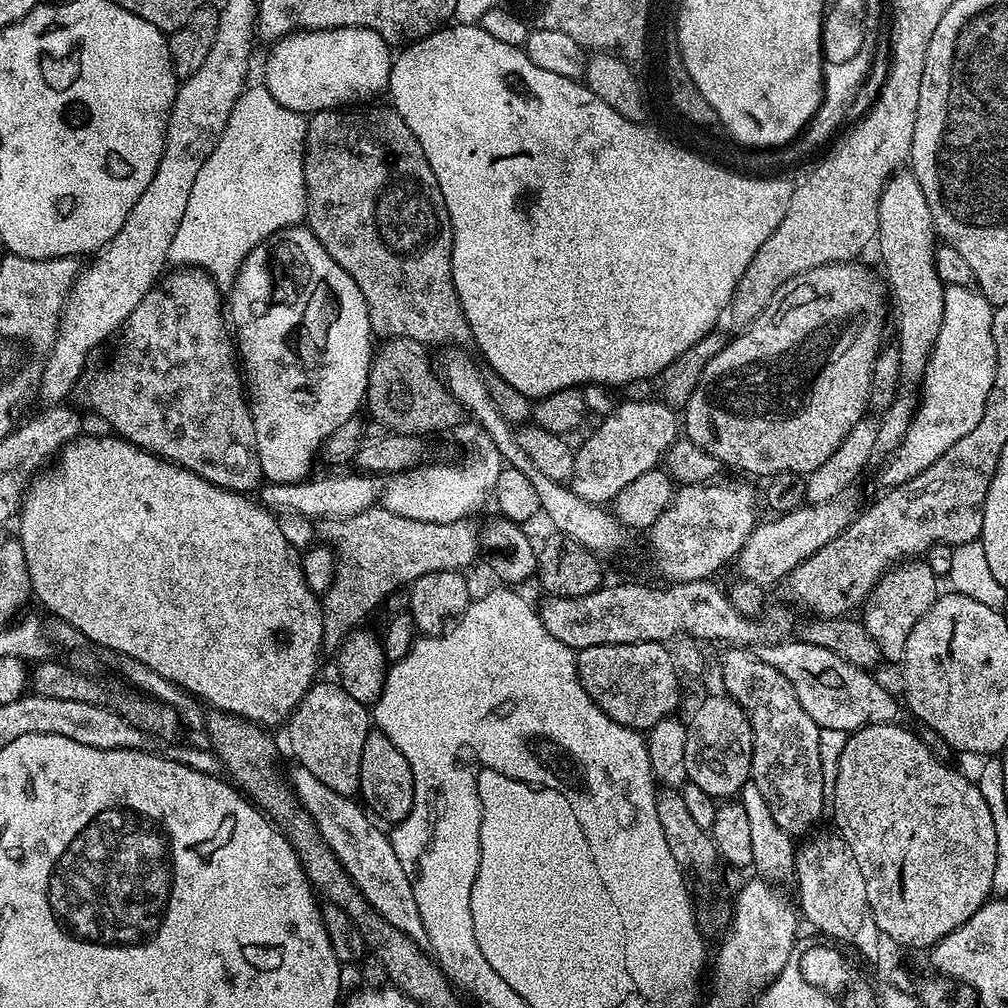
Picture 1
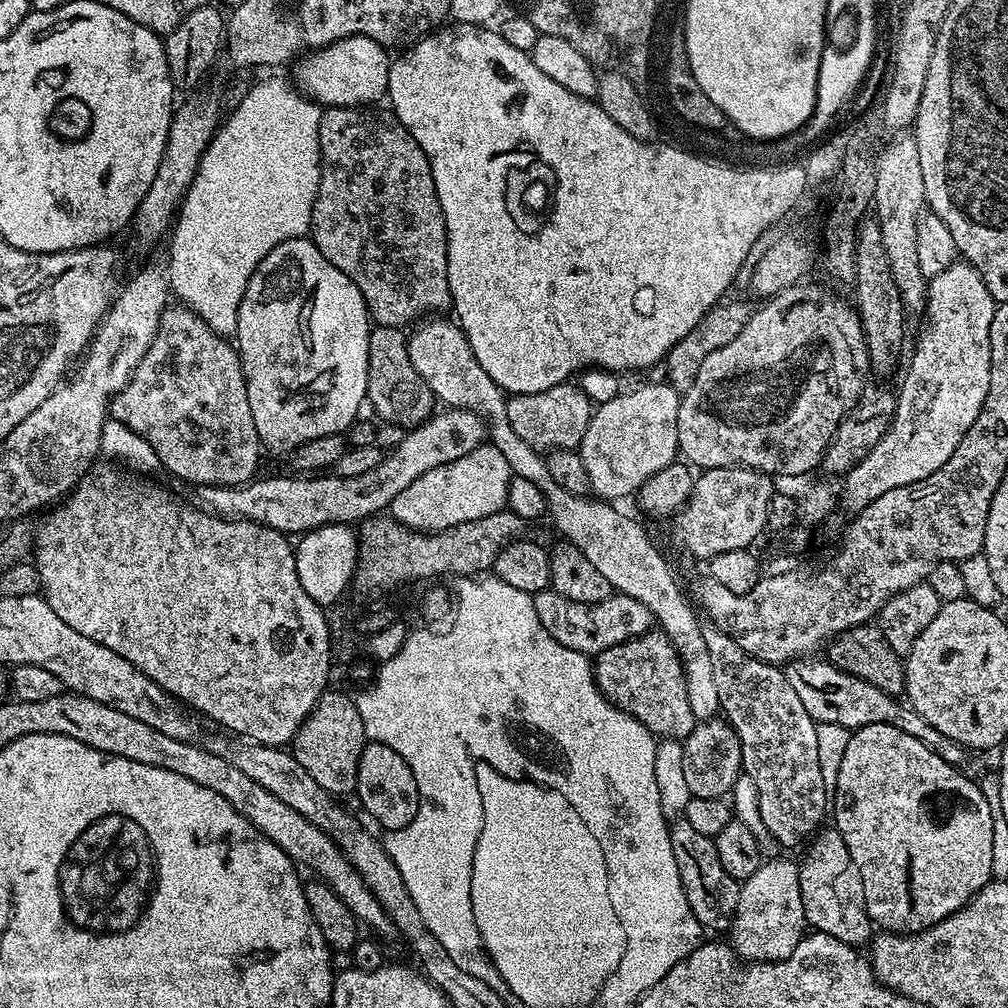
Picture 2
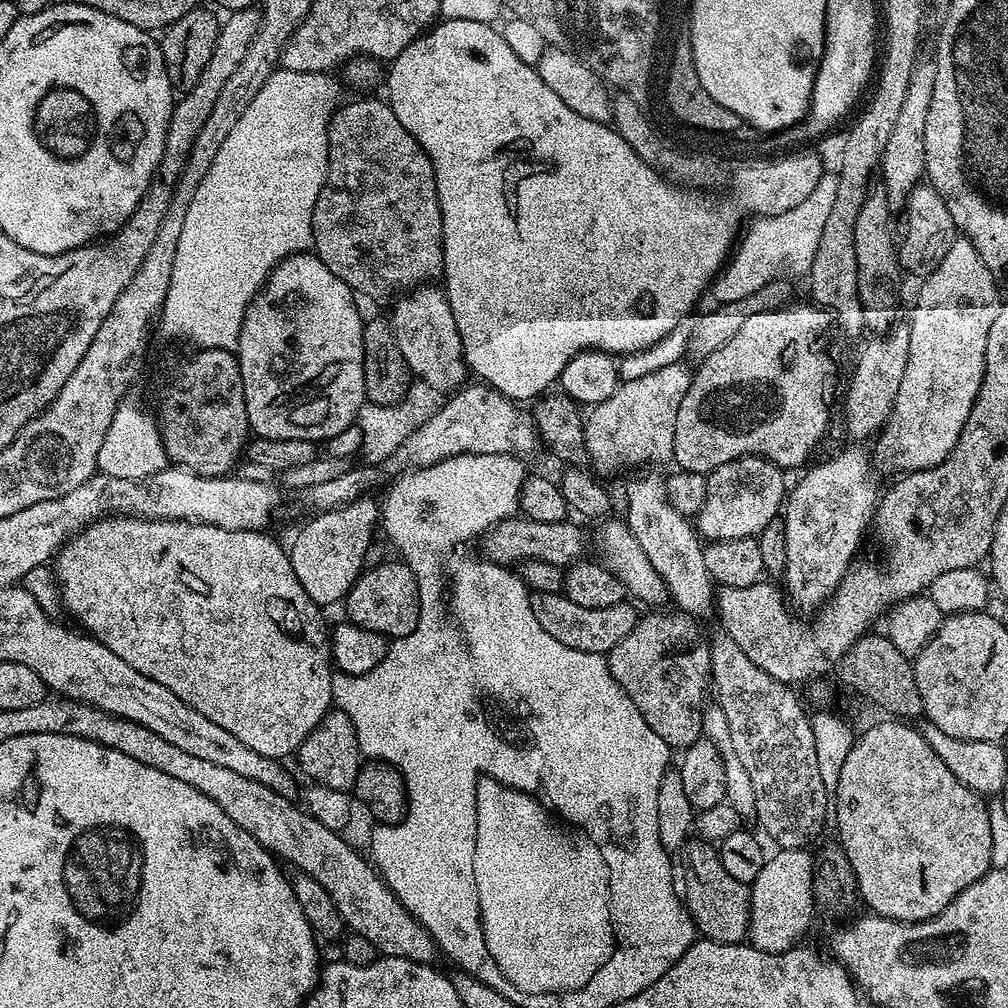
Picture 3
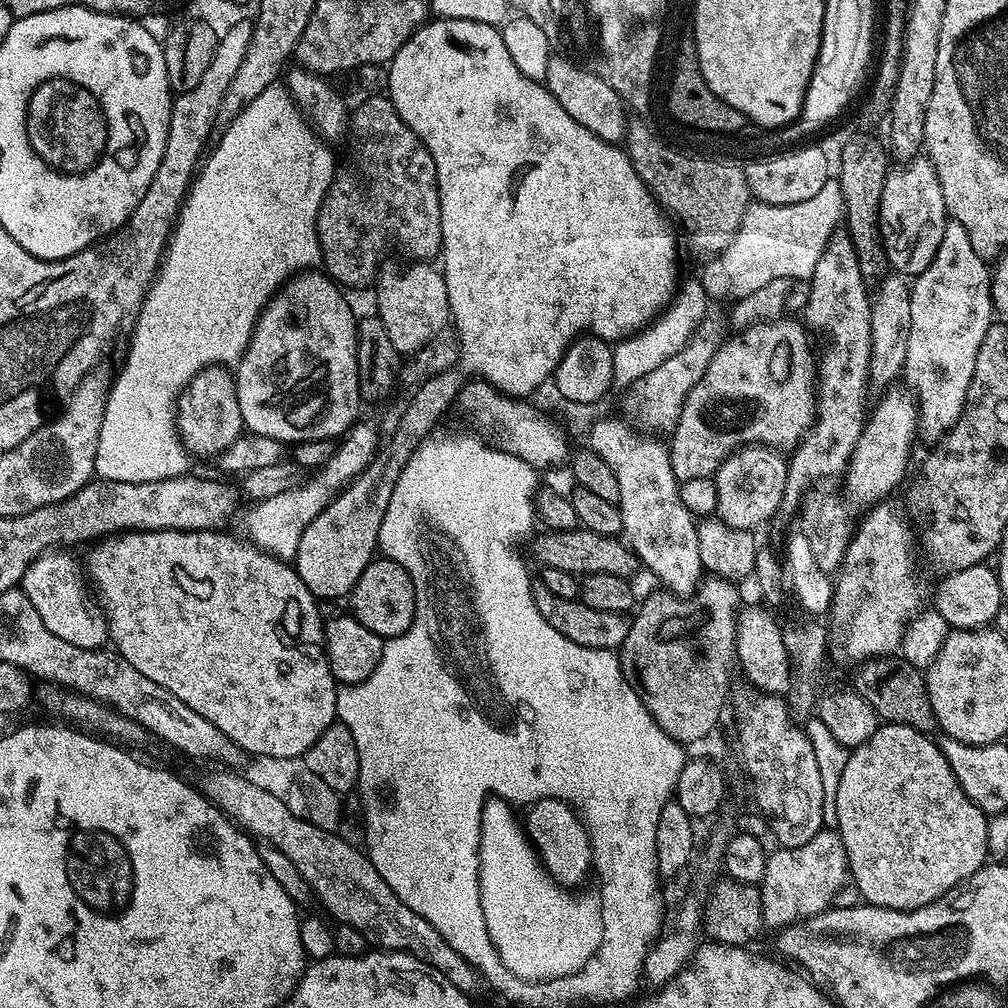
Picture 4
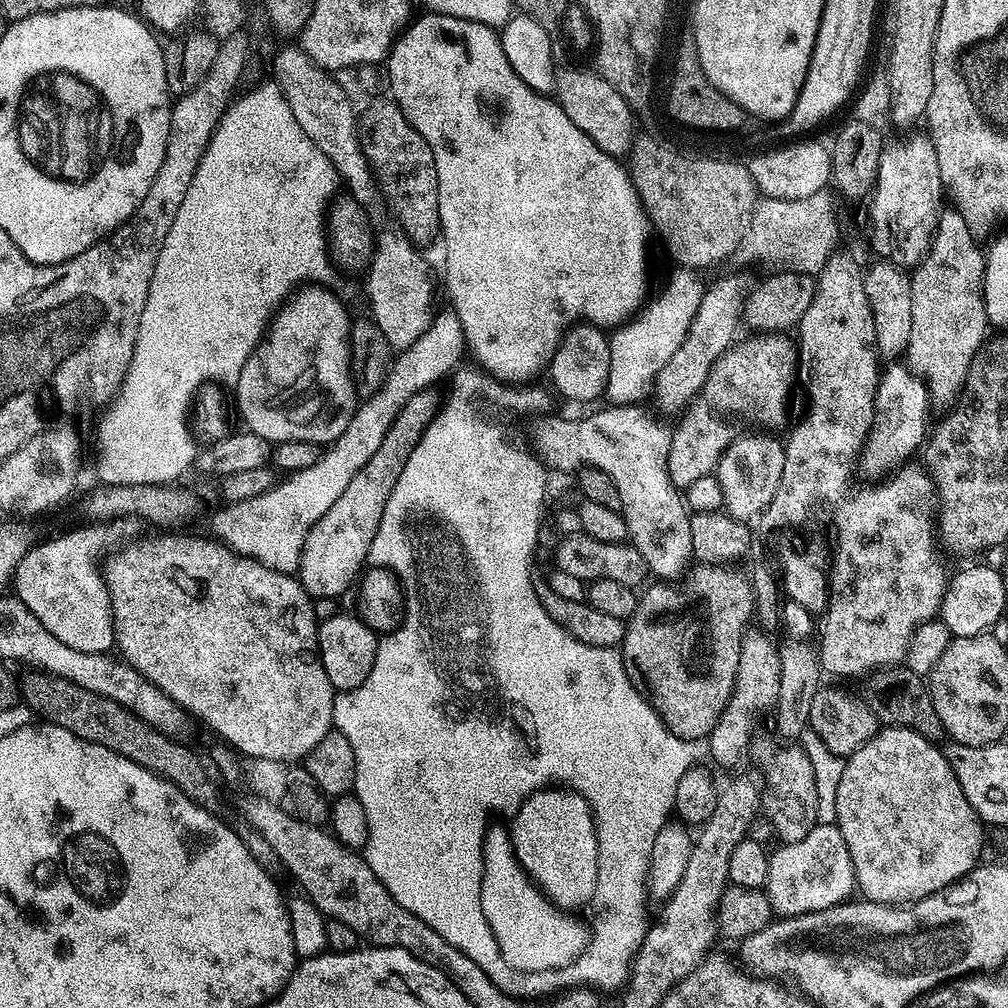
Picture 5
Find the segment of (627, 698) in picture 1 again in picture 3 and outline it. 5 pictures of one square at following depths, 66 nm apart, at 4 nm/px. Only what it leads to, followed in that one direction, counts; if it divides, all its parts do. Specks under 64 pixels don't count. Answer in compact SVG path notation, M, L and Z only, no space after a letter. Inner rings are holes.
M652 610L649 616L641 615L637 619L634 630L618 642L608 653L608 665L610 674L626 690L626 694L638 706L642 718L658 734L658 738L665 740L669 748L683 750L701 739L703 730L704 707L710 700L710 685L712 681L711 647L700 637L700 624L695 615L671 610L672 612L660 612L664 610Z

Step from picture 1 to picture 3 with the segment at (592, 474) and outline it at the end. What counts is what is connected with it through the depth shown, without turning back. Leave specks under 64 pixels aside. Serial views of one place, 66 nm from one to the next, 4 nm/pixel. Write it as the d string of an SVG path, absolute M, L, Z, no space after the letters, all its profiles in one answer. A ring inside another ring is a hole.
M684 362L671 364L654 370L654 374L624 380L611 398L591 407L585 419L584 437L591 465L599 475L620 472L627 464L652 464L671 457L678 406L682 406L692 381L693 369L687 366Z

